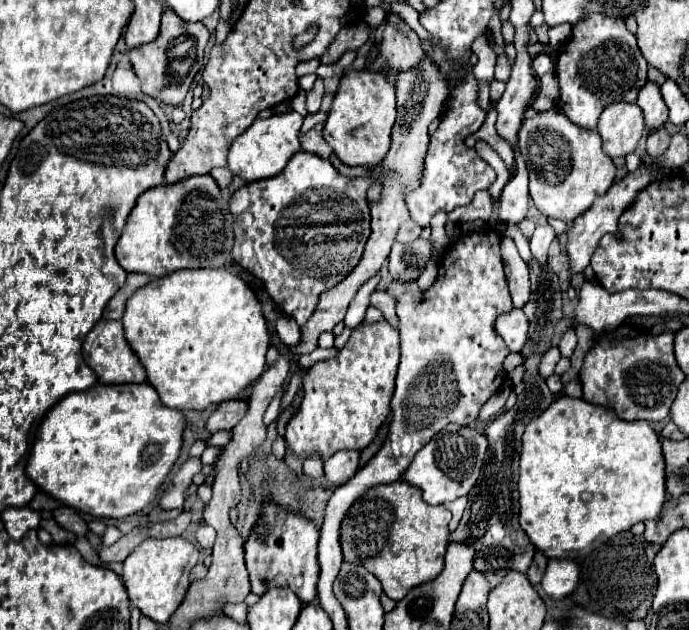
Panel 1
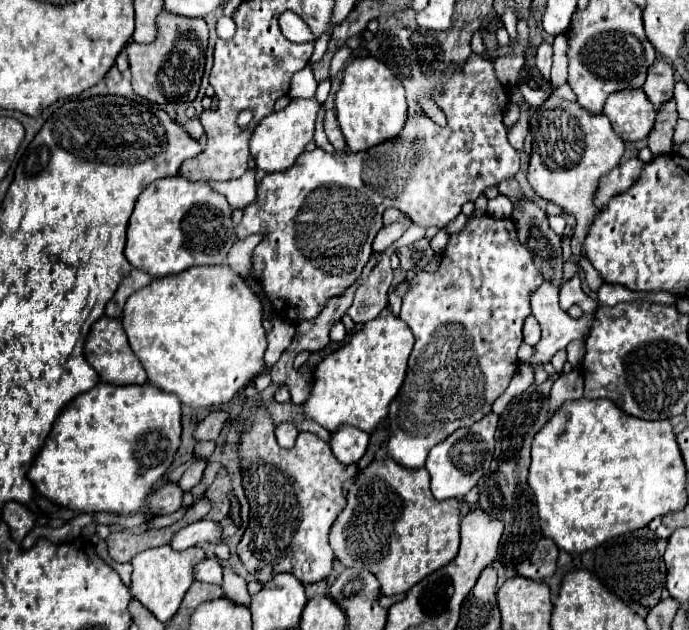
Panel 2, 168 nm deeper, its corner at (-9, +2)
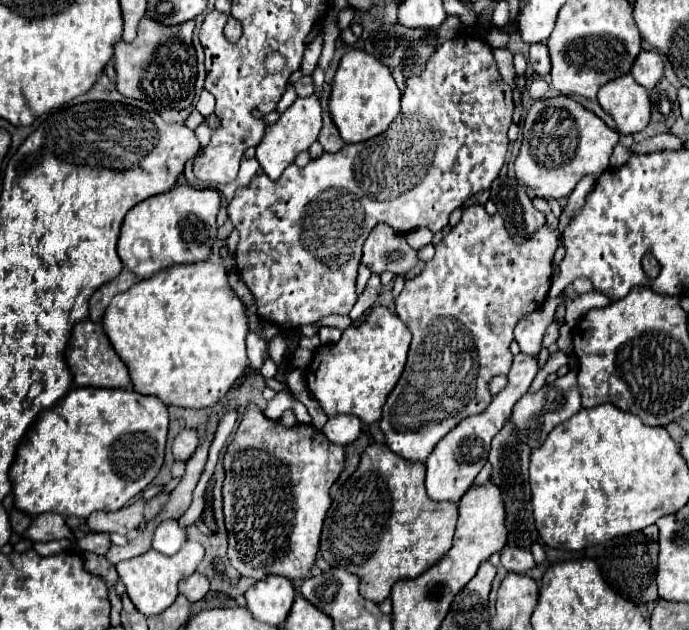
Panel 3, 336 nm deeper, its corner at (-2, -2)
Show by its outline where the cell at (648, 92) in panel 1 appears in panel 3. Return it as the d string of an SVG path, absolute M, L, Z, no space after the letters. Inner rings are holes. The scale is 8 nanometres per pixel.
M642 50L638 54L638 60L634 62L634 68L630 74L646 90L652 90L658 84L658 80L664 76L664 66L662 66L660 54L656 50Z

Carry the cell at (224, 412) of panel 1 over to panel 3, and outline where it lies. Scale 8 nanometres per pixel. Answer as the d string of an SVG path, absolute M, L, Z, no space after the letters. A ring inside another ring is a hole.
M186 428L176 436L176 440L172 444L172 454L176 460L186 462L194 454L196 448L198 448L198 434L196 434L196 430Z

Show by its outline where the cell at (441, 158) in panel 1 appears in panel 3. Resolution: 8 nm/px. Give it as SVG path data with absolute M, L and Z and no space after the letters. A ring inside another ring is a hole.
M460 32L454 40L444 42L428 58L426 68L422 72L406 78L406 90L402 94L402 110L396 116L396 120L388 126L388 130L384 130L382 134L378 134L370 140L346 144L342 150L338 150L338 154L324 152L320 158L310 160L304 168L298 168L296 164L292 164L290 168L286 168L286 172L278 180L270 180L266 174L258 174L258 176L254 176L254 180L250 180L248 186L238 188L236 196L228 204L228 216L234 222L236 230L240 232L240 242L236 248L236 268L240 272L240 278L244 280L244 284L248 286L248 290L254 296L258 316L274 322L280 328L300 328L306 324L314 324L322 316L328 316L328 314L348 314L354 306L354 300L358 298L356 288L354 288L356 272L358 272L360 258L362 258L362 244L368 238L370 230L382 222L392 226L400 234L408 234L420 226L426 226L432 232L442 230L448 224L448 216L456 208L460 208L464 200L468 200L470 196L474 196L480 190L488 190L492 186L492 182L498 178L498 174L506 162L506 150L508 150L506 132L512 124L512 110L514 110L512 88L510 88L510 84L506 84L502 80L502 76L498 72L498 66L496 66L494 56L492 56L492 46L478 36L472 36L468 32Z

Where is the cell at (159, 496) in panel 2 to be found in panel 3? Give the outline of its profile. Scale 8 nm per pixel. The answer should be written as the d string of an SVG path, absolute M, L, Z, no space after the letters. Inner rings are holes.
M136 498L132 504L128 504L118 512L94 512L94 516L86 518L86 524L92 532L128 534L142 524L144 520L142 508L144 508L144 500Z

